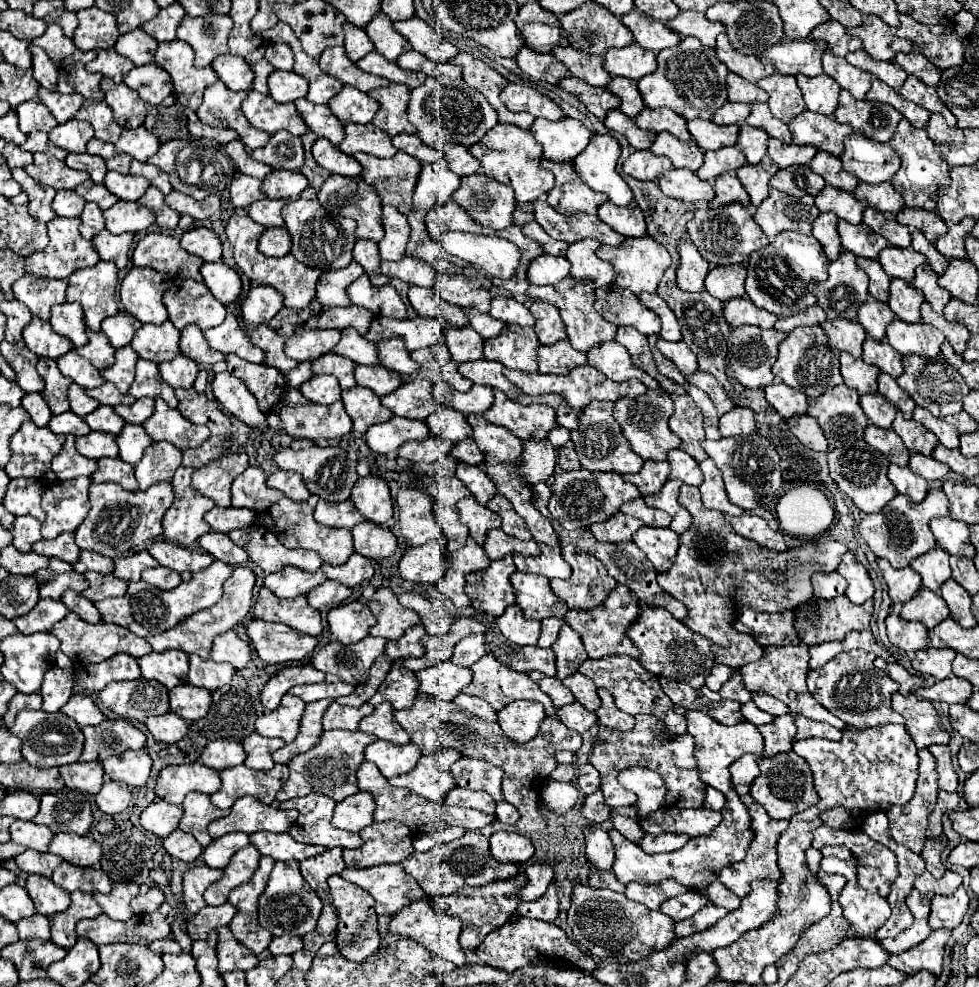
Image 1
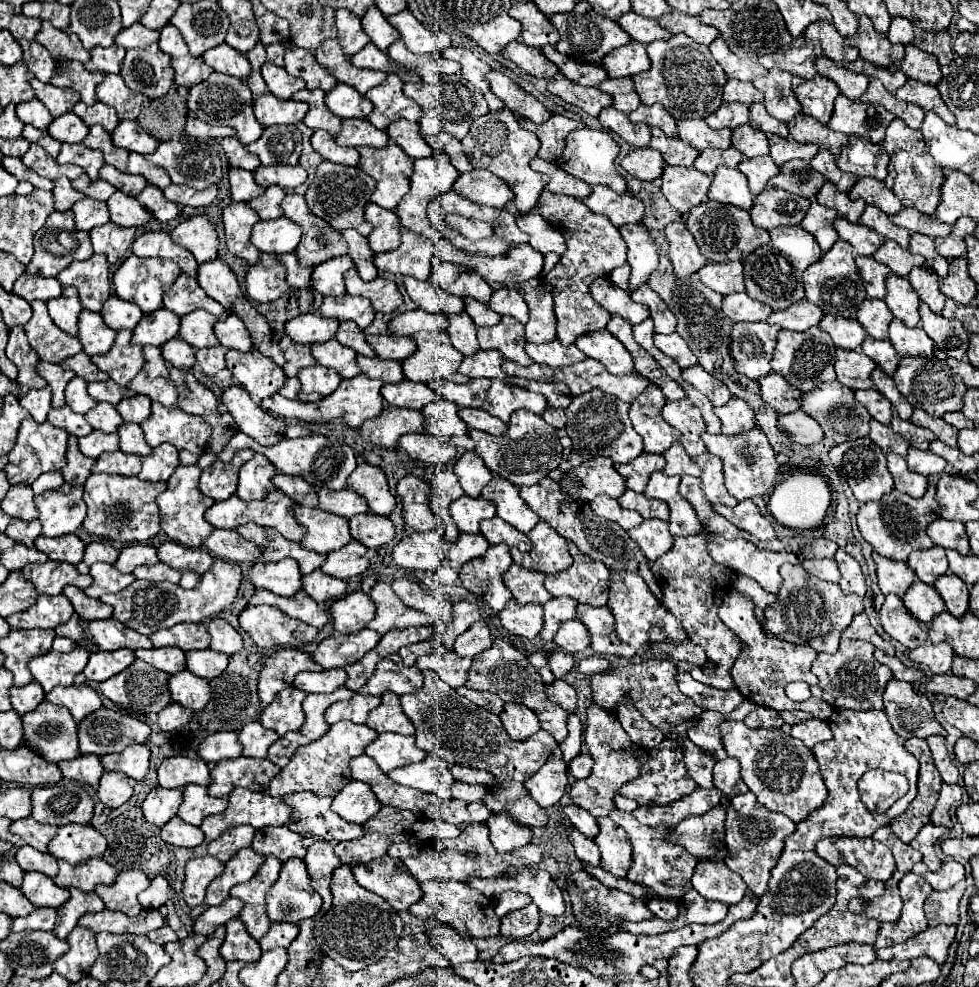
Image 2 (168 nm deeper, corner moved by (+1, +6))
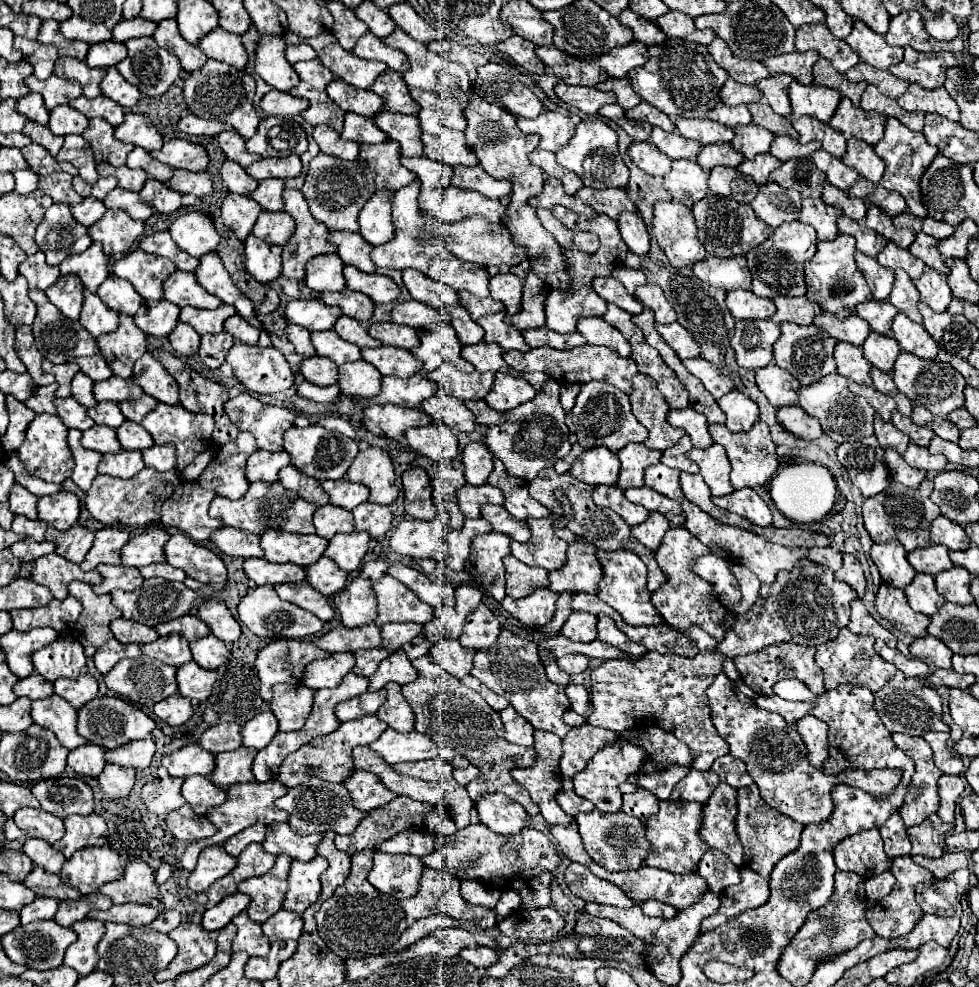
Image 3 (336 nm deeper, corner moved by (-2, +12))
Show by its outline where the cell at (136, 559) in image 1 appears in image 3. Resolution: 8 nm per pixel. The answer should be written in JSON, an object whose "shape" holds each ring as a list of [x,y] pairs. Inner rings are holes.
{"shape":[[[150,522],[148,528],[136,534],[124,548],[122,548],[122,564],[132,568],[142,568],[154,562],[164,562],[164,544],[168,542],[170,534],[164,530],[160,522]]]}

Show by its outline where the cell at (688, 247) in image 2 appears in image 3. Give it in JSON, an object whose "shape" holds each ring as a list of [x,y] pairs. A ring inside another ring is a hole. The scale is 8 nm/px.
{"shape":[[[656,202],[652,234],[660,250],[676,268],[704,260],[706,250],[696,236],[692,210],[680,202]]]}

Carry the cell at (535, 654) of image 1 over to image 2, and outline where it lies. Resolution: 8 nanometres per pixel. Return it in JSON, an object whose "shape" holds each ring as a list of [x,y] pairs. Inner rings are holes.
{"shape":[[[557,650],[547,654],[547,666],[551,668],[551,672],[557,678],[563,678],[573,668],[573,664],[575,664],[575,660],[569,654],[563,654],[563,652],[557,652]]]}

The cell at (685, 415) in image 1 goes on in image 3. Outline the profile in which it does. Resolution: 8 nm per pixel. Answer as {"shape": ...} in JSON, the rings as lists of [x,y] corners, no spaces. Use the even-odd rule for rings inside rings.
{"shape":[[[692,408],[670,410],[668,412],[668,422],[676,428],[682,428],[692,438],[692,444],[696,448],[708,448],[712,444],[712,438],[708,434],[708,422],[696,410],[692,410]]]}

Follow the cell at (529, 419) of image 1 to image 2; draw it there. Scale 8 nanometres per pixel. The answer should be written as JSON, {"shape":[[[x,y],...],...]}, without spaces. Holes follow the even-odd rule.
{"shape":[[[493,380],[489,394],[485,398],[485,404],[481,406],[485,412],[493,414],[495,418],[501,418],[505,424],[509,424],[511,414],[515,410],[529,410],[533,414],[543,416],[547,402],[541,394],[533,394],[529,390],[521,390],[515,386],[507,386],[501,380]]]}

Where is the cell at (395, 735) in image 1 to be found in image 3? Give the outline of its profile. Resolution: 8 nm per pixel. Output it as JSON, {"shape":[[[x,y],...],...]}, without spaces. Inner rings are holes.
{"shape":[[[388,682],[386,690],[388,690],[388,698],[382,704],[382,708],[376,712],[376,716],[394,730],[400,732],[414,730],[414,712],[408,706],[406,698],[402,696],[400,686],[396,682]]]}

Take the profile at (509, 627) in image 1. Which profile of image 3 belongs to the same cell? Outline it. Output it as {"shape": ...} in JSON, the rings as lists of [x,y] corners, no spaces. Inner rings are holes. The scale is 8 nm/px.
{"shape":[[[538,588],[534,594],[514,600],[504,598],[502,606],[506,612],[510,612],[514,618],[518,618],[524,626],[544,626],[554,616],[554,602],[558,594],[554,594],[550,588]]]}

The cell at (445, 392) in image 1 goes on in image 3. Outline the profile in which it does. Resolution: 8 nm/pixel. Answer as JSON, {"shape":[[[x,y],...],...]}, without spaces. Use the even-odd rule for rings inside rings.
{"shape":[[[440,364],[436,370],[428,372],[428,378],[434,380],[446,394],[466,402],[466,400],[482,400],[492,388],[494,374],[492,372],[470,372],[462,374],[450,364]]]}

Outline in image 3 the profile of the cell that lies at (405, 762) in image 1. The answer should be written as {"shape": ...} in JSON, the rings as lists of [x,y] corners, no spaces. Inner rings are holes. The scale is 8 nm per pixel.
{"shape":[[[388,728],[376,742],[370,744],[374,752],[378,752],[388,764],[396,762],[416,762],[436,758],[436,744],[430,736],[424,736],[416,730],[412,732],[396,732]]]}

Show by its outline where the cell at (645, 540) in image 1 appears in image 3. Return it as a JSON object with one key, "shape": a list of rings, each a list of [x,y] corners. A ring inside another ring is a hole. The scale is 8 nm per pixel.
{"shape":[[[650,512],[648,520],[638,524],[638,526],[632,526],[632,536],[642,542],[648,550],[658,550],[660,542],[662,542],[662,536],[668,532],[670,524],[668,520],[660,514],[660,512]]]}

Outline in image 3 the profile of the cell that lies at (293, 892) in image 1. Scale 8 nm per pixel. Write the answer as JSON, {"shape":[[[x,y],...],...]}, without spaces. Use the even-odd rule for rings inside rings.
{"shape":[[[316,856],[312,862],[292,862],[288,874],[288,892],[282,908],[302,914],[320,896],[320,874],[328,868],[328,860]]]}

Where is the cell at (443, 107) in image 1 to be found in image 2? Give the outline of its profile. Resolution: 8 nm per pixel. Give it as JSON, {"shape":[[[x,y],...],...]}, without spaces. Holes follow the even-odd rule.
{"shape":[[[459,76],[453,78],[451,82],[441,82],[441,84],[427,84],[427,82],[413,84],[413,82],[407,82],[403,86],[403,92],[405,92],[405,96],[413,98],[421,106],[421,110],[423,110],[423,116],[419,120],[419,128],[421,128],[419,132],[421,132],[423,138],[437,136],[441,132],[449,132],[457,140],[461,140],[469,132],[471,124],[479,116],[489,114],[489,106],[485,102],[481,90],[477,90],[475,86],[469,86],[469,82],[465,82]]]}

